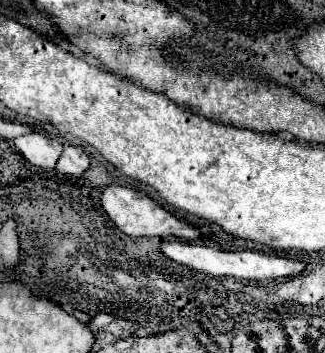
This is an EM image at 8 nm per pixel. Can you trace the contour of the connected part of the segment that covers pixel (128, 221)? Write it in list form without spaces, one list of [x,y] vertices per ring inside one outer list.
[[[123,185],[105,187],[101,193],[101,205],[103,205],[105,213],[109,215],[109,219],[119,227],[119,231],[123,231],[125,235],[131,235],[131,237],[155,237],[157,235],[157,237],[179,237],[179,239],[187,239],[187,241],[195,241],[199,237],[199,231],[195,227],[191,227],[185,221],[179,221],[173,213],[159,207],[145,193],[123,187]]]

